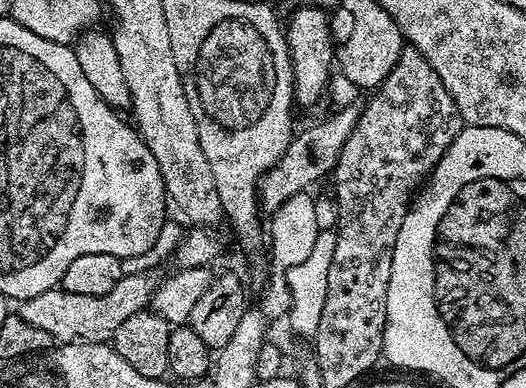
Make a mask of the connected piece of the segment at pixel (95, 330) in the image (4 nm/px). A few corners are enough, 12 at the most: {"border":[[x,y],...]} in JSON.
{"border":[[126,274],[110,294],[55,288],[18,313],[55,341],[111,341],[149,307],[152,274]]}

